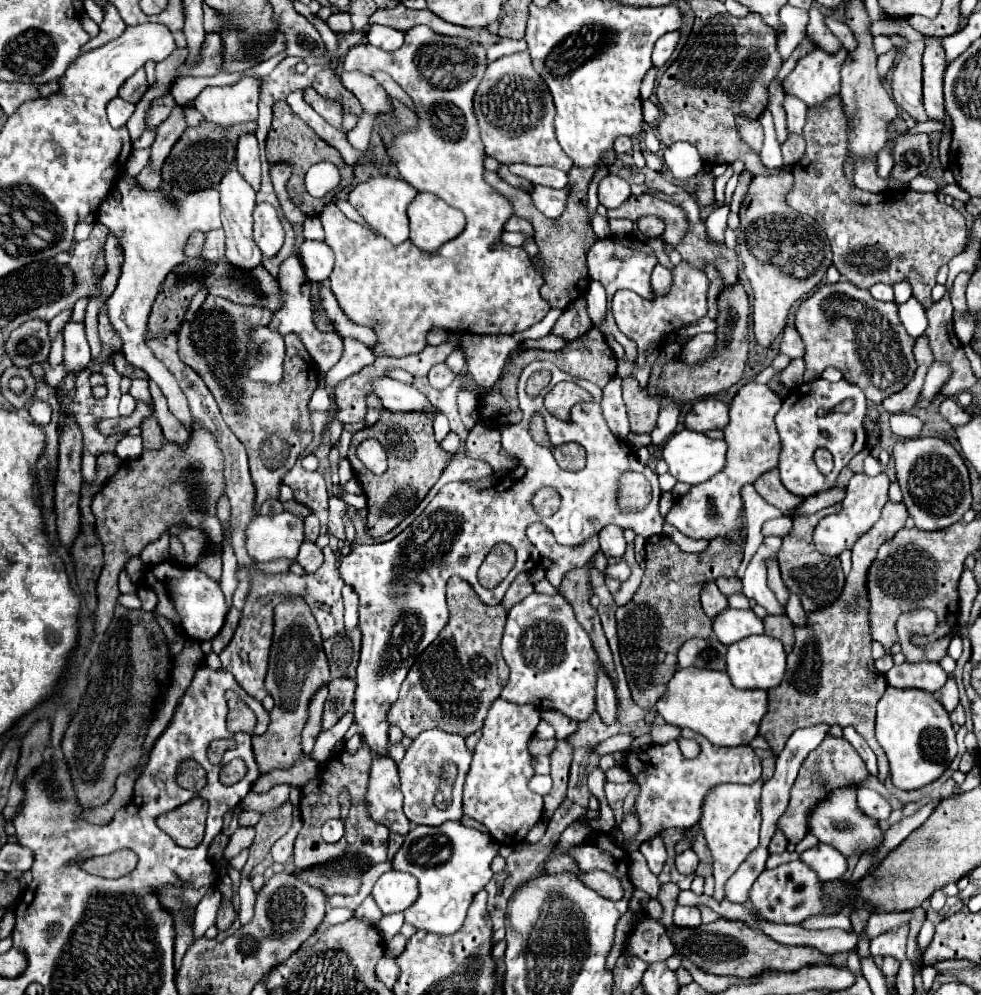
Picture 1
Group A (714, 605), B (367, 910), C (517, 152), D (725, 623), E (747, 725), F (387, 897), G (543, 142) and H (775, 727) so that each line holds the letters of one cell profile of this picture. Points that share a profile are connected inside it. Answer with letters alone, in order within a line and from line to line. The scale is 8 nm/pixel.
A
B
C G
D
E
F
H

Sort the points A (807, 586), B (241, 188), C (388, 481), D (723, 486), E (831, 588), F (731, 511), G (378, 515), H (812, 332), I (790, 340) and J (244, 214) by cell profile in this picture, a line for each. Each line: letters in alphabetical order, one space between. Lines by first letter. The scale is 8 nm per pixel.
A E
B J
C G
D F
H
I

